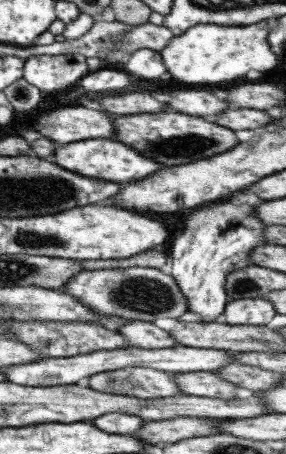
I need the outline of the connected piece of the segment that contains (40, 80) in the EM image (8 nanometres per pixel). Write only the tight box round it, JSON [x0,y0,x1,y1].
[23,54,89,91]

